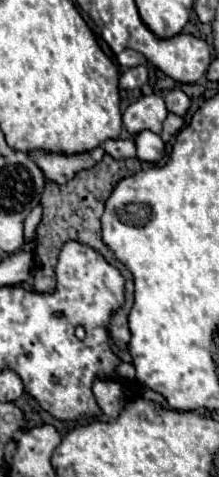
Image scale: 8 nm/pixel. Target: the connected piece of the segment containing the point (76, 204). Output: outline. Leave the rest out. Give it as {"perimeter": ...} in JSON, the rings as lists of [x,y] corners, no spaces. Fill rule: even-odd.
{"perimeter":[[[104,155],[102,161],[98,161],[94,167],[90,169],[82,169],[78,171],[68,183],[58,185],[54,181],[46,181],[44,191],[42,191],[42,207],[44,207],[44,215],[42,221],[36,229],[38,233],[38,247],[34,251],[34,289],[38,293],[54,293],[56,291],[56,259],[58,253],[62,249],[64,243],[68,241],[78,241],[84,243],[88,247],[92,247],[94,251],[98,251],[112,267],[118,267],[122,277],[126,279],[128,289],[124,289],[124,305],[120,309],[116,309],[110,317],[110,335],[112,339],[130,339],[130,329],[128,329],[128,311],[132,307],[134,301],[134,285],[132,285],[132,273],[118,261],[114,259],[112,251],[102,243],[102,235],[100,235],[100,217],[104,211],[104,203],[110,197],[112,189],[116,187],[116,183],[124,177],[134,175],[136,171],[140,171],[140,161],[136,157],[130,159],[114,159],[110,155]]]}

